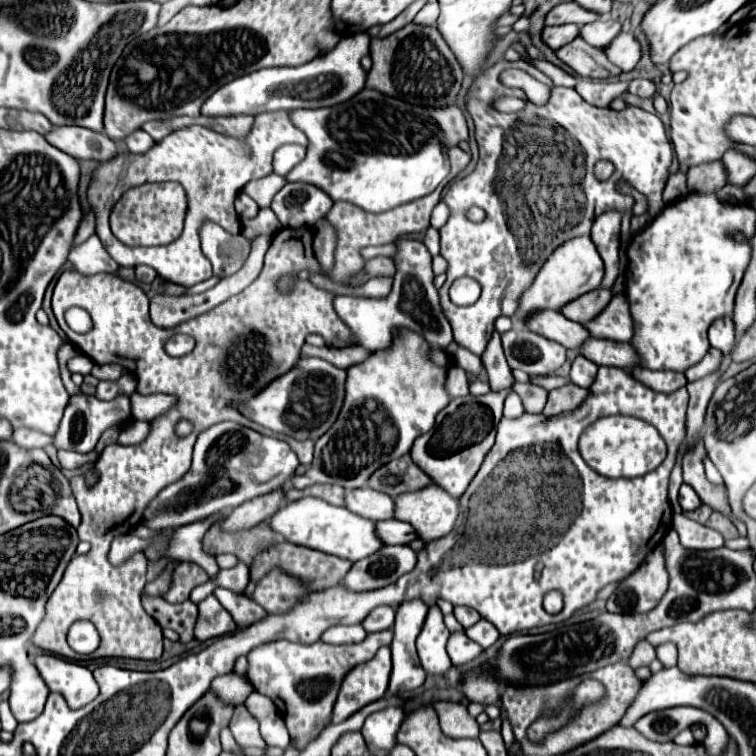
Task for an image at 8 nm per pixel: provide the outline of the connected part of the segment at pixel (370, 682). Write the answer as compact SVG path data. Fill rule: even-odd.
M382 646L372 660L354 666L340 684L340 692L328 726L344 722L362 706L382 698L388 688L390 670L392 670L392 664L390 664L388 646Z

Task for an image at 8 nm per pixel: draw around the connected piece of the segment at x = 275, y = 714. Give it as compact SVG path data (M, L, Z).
M254 690L246 698L246 708L260 722L260 732L268 746L286 748L290 744L290 734L286 730L282 714L278 712L278 708L274 706L274 702L270 698L266 698Z

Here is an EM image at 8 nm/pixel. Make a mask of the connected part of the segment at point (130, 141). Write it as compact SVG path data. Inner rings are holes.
M136 130L132 136L128 136L126 140L126 148L134 154L144 154L155 144L155 141L144 132L144 130Z

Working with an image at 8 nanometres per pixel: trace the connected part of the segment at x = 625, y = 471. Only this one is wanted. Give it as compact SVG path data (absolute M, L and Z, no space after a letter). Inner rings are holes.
M608 416L590 424L578 442L584 462L606 478L634 478L642 476L666 458L666 444L658 430L644 420L630 416Z

